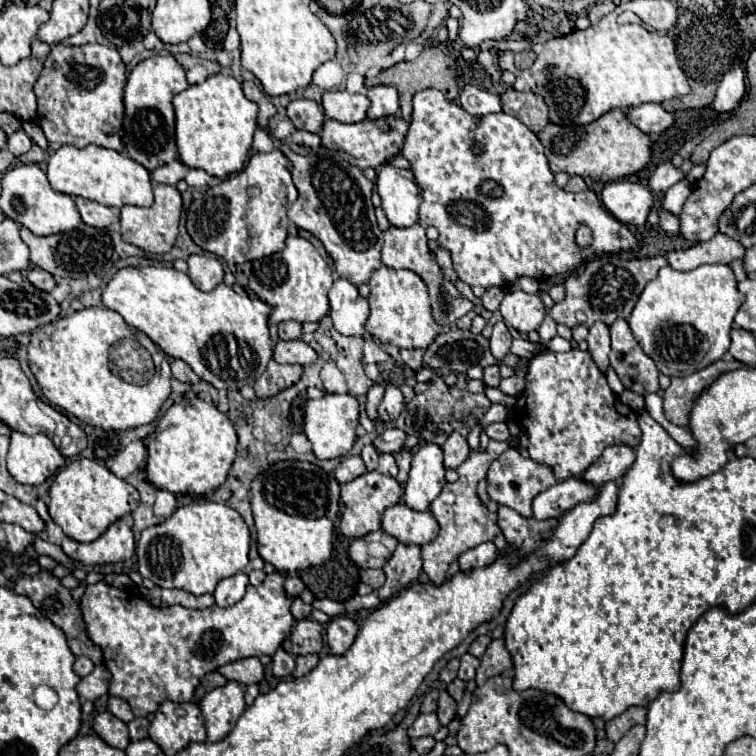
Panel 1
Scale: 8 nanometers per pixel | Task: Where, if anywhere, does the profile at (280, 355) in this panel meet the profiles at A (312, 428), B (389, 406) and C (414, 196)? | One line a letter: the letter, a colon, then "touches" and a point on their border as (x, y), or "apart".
A: apart
B: apart
C: apart

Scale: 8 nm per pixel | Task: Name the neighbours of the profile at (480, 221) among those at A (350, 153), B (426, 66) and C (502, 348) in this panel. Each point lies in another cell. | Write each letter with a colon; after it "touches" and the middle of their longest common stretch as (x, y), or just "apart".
A: touches (404, 137)
B: touches (425, 89)
C: apart

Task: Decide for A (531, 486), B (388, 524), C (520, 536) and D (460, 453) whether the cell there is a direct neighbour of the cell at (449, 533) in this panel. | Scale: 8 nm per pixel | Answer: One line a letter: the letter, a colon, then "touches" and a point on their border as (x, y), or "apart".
A: touches (497, 457)
B: touches (438, 527)
C: touches (497, 523)
D: touches (463, 461)

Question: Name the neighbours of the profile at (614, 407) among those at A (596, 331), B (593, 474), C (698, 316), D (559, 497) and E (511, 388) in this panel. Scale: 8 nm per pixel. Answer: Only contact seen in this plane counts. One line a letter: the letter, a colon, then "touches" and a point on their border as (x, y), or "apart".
A: touches (595, 362)
B: touches (603, 451)
C: apart
D: touches (568, 478)
E: touches (525, 379)

